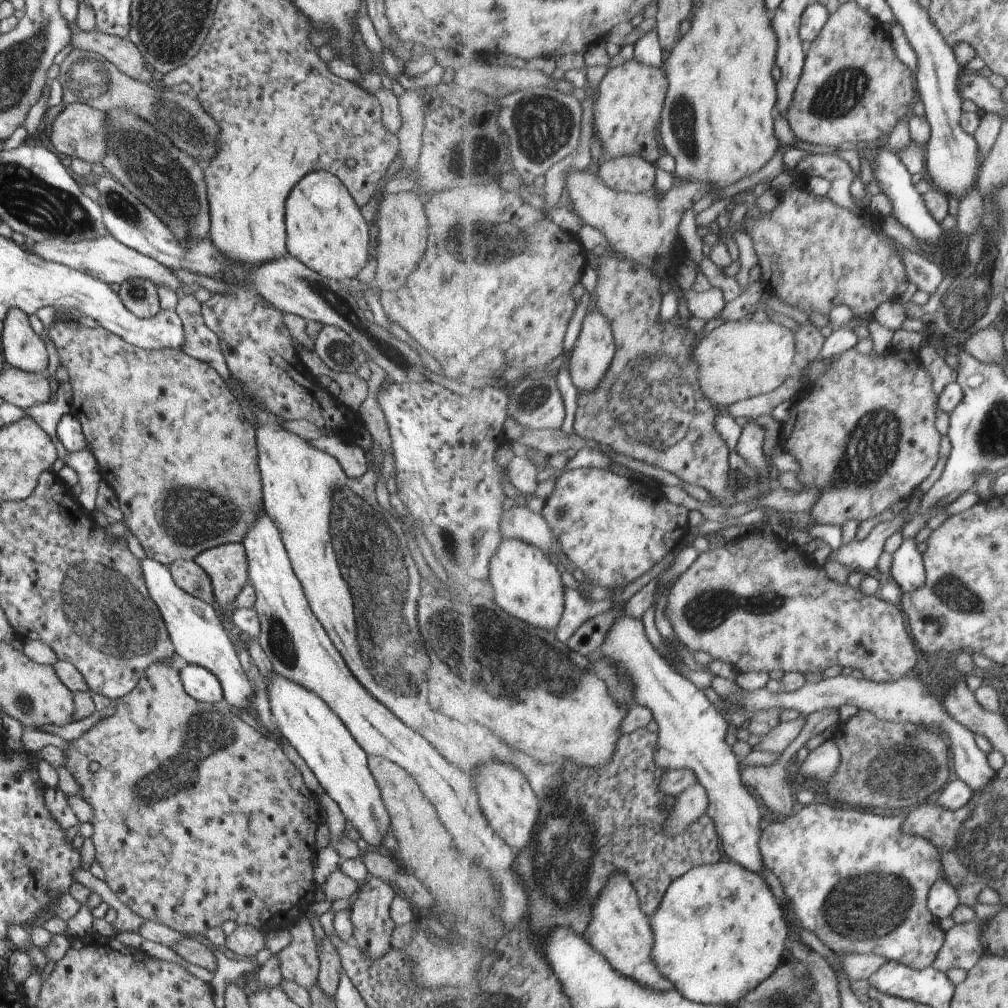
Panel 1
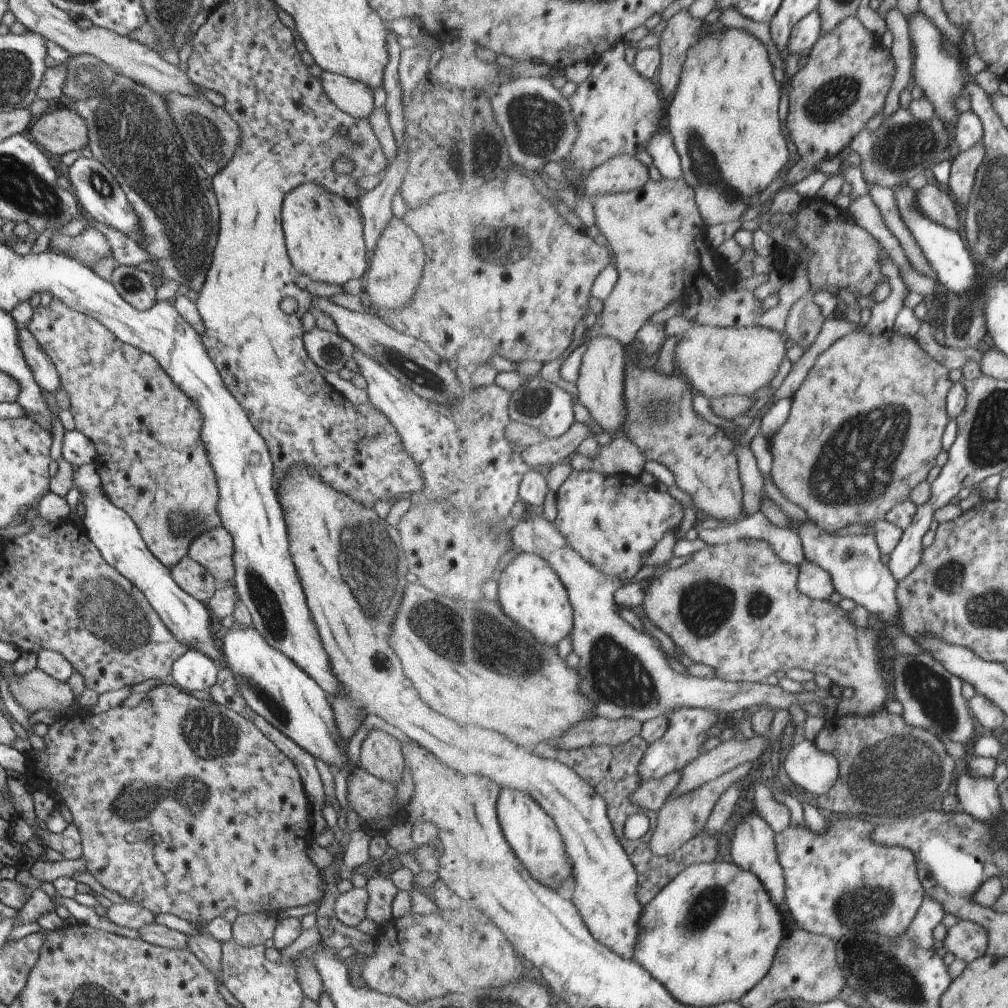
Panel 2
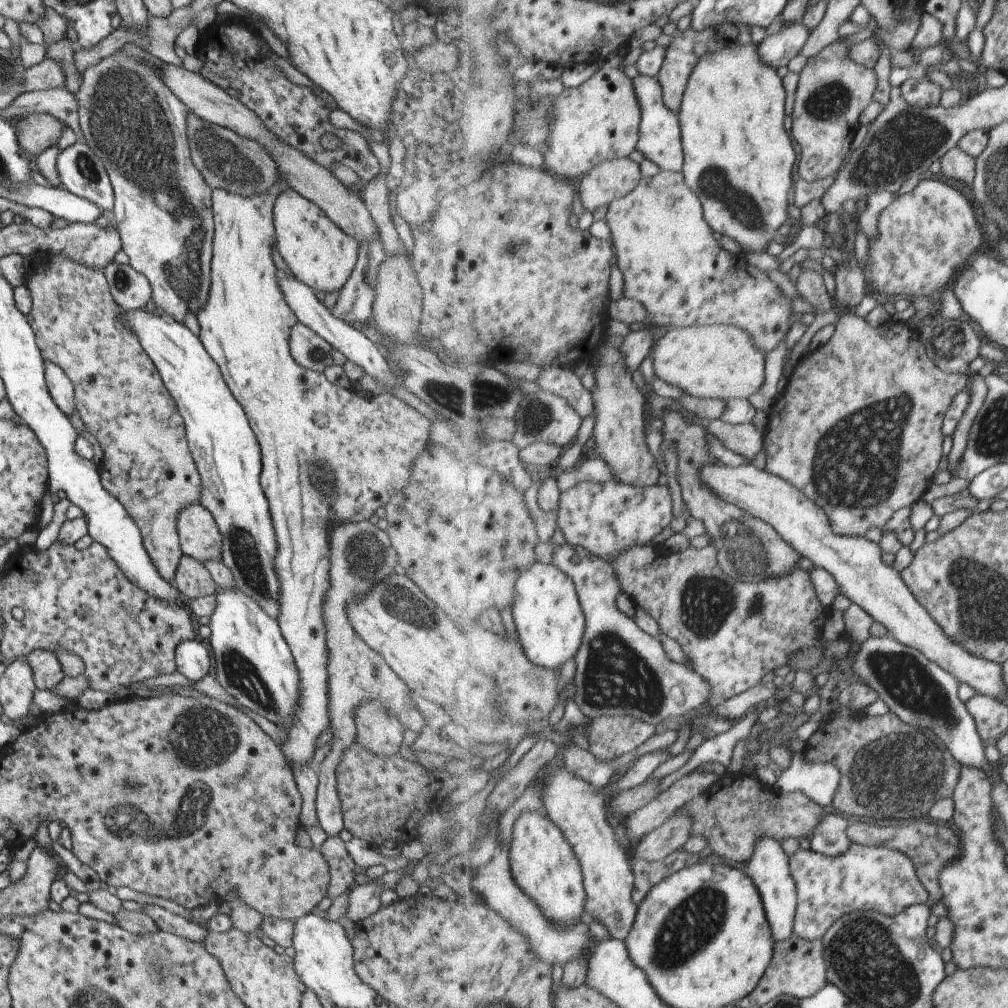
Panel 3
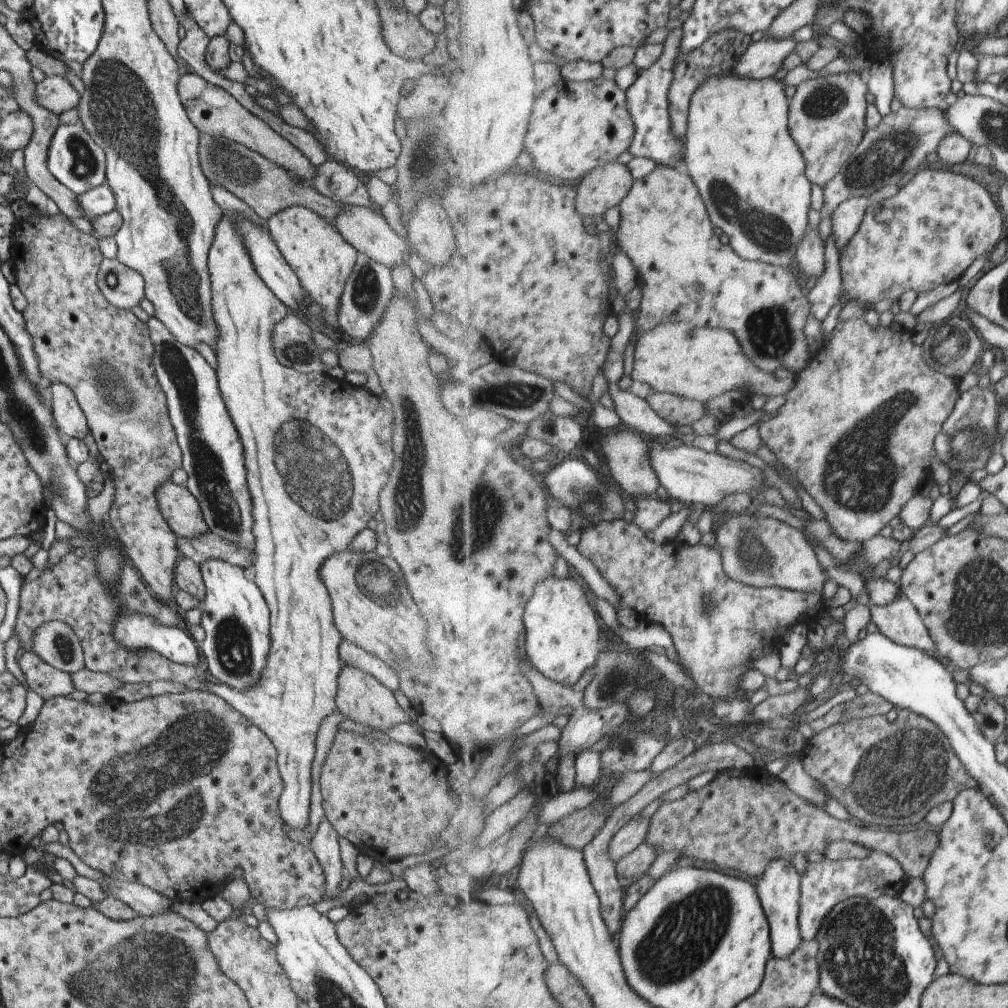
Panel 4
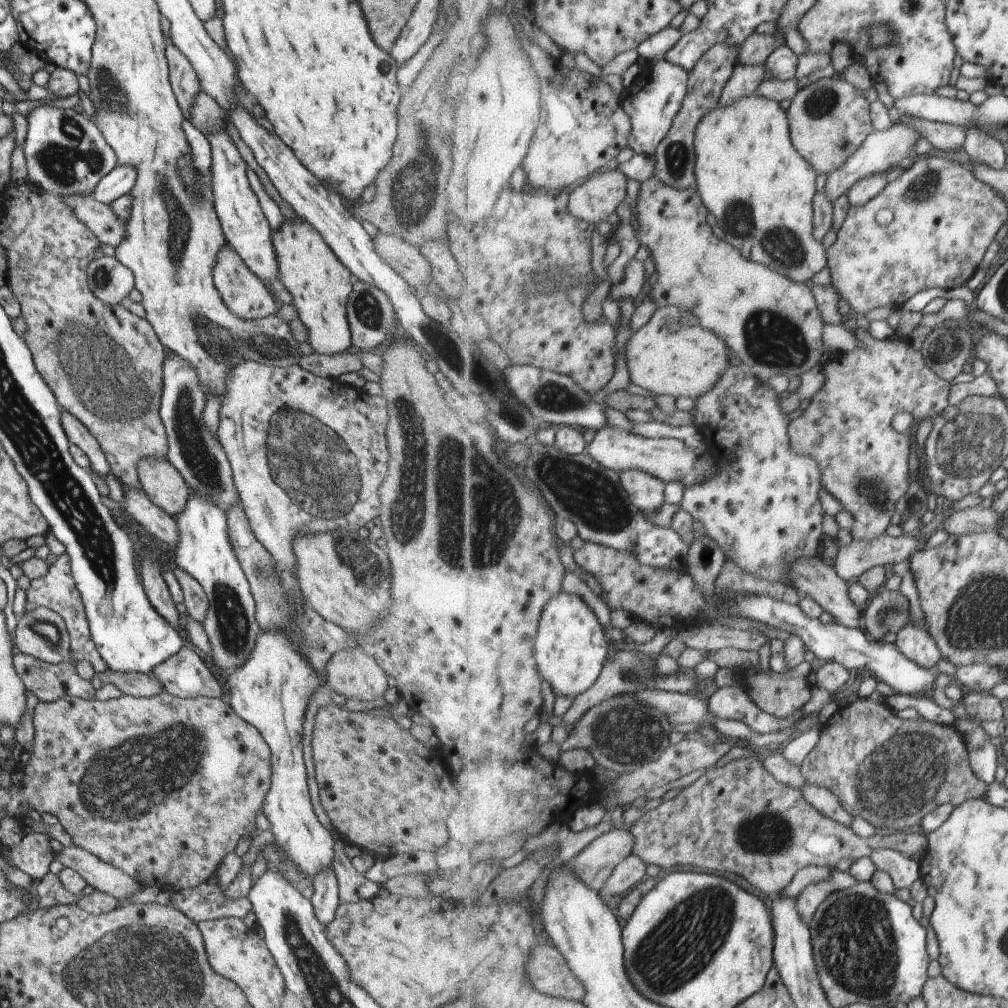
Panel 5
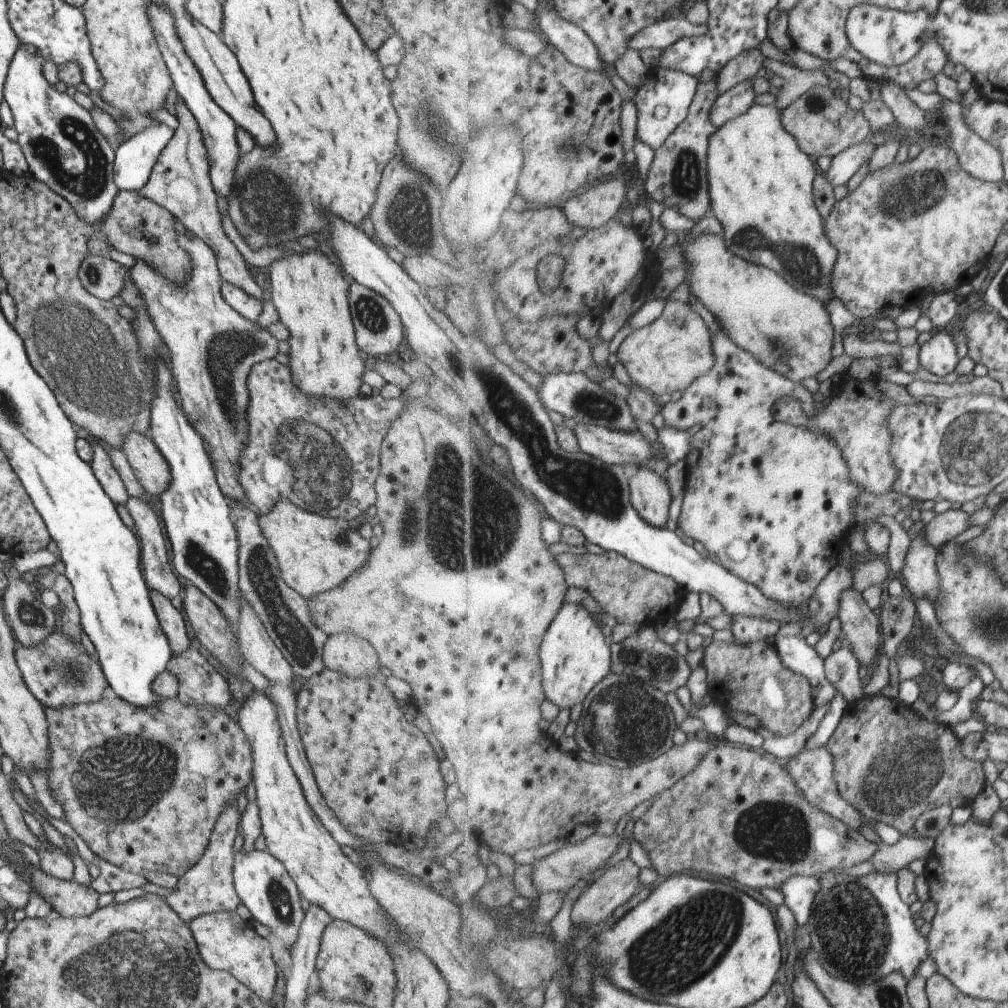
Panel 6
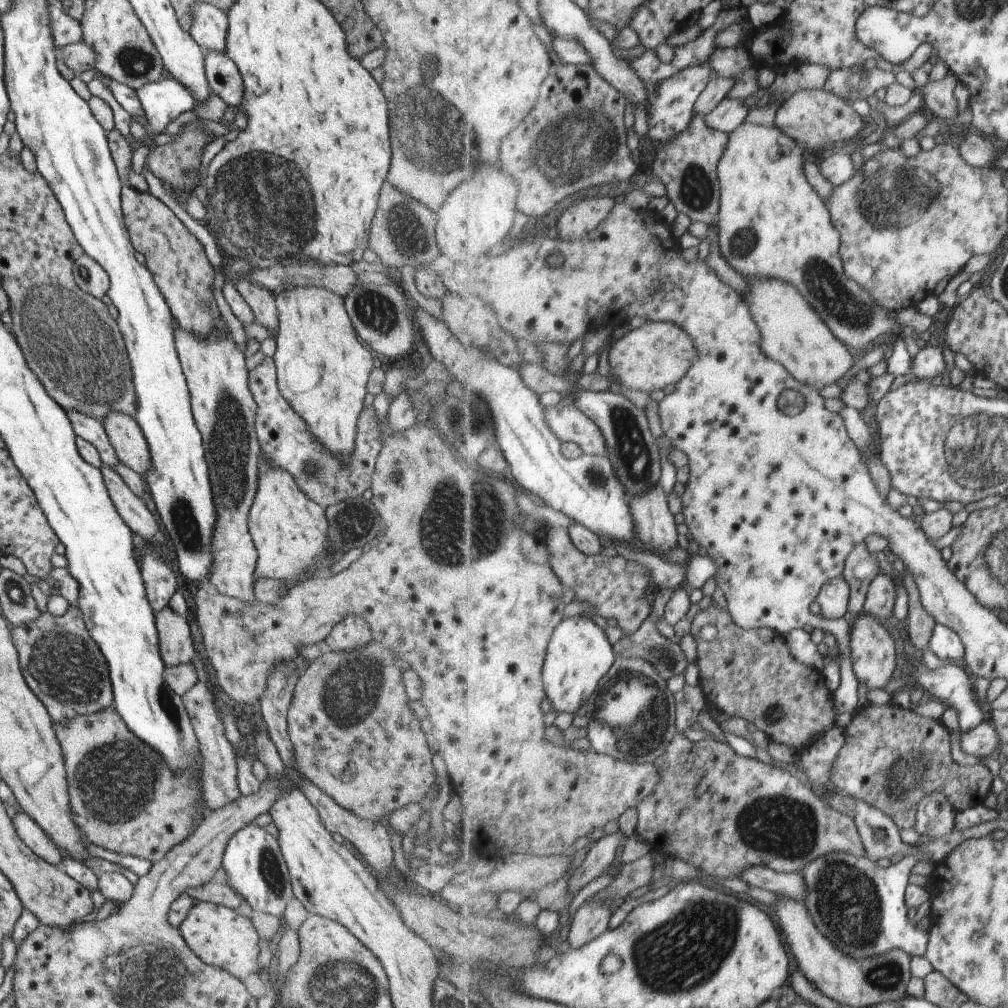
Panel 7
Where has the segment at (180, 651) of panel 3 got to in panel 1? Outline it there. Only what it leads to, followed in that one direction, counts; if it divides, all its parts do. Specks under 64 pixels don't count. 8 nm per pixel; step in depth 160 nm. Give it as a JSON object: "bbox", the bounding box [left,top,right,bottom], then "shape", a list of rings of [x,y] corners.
{"bbox":[179,665,222,704],"shape":[[[187,665],[179,670],[183,690],[200,703],[221,704],[222,688],[213,674],[200,666]]]}

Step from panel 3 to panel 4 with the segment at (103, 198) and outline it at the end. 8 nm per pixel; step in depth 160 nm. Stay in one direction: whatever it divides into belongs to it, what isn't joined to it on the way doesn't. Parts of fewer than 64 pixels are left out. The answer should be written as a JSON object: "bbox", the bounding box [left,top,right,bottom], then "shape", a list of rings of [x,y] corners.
{"bbox":[46,121,106,195],"shape":[[[81,121],[73,125],[58,125],[51,137],[46,156],[46,168],[62,185],[78,195],[106,182],[104,177],[104,152],[93,142]]]}

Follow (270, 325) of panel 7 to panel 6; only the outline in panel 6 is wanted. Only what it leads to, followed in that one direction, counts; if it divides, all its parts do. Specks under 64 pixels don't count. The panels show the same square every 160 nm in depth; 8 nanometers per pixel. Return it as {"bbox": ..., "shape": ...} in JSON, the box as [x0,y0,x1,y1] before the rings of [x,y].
{"bbox":[136,99,262,300],"shape":[[[181,99],[176,100],[174,110],[174,117],[178,122],[177,128],[173,131],[169,142],[161,149],[148,176],[148,182],[136,193],[170,212],[175,219],[181,221],[186,230],[200,238],[211,249],[222,280],[238,286],[245,294],[261,300],[262,290],[254,281],[253,270],[245,267],[245,261],[224,233],[218,198],[210,185],[206,150],[196,120]]]}

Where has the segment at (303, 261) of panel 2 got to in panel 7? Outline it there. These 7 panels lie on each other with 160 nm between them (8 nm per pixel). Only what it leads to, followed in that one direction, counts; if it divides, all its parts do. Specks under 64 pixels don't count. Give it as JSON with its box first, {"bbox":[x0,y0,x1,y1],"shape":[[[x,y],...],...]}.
{"bbox":[272,287,377,462],"shape":[[[282,287],[274,292],[277,310],[277,336],[272,360],[276,371],[276,386],[291,410],[305,422],[309,434],[319,446],[329,452],[337,462],[349,462],[355,446],[357,418],[366,395],[369,372],[377,365],[369,350],[359,343],[349,316],[343,306],[343,297],[319,287]]]}

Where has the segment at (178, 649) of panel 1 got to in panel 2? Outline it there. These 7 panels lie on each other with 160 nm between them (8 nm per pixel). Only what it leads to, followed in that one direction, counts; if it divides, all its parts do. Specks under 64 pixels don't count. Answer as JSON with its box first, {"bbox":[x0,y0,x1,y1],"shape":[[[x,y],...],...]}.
{"bbox":[72,463,219,661],"shape":[[[93,463],[72,467],[72,471],[72,486],[78,490],[84,506],[83,530],[99,551],[101,558],[144,594],[163,626],[167,627],[177,642],[188,647],[187,650],[199,651],[212,661],[217,660],[219,650],[213,639],[215,620],[210,616],[209,609],[177,586],[171,576],[171,570],[164,567],[145,546],[130,515],[124,510],[119,510],[119,507],[103,496],[98,471]]]}

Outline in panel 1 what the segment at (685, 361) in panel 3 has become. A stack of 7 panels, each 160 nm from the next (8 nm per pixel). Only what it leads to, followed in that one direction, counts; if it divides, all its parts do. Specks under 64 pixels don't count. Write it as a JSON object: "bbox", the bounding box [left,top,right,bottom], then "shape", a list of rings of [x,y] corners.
{"bbox":[694,321,796,409],"shape":[[[727,321],[709,333],[702,333],[694,350],[700,366],[700,382],[707,398],[720,409],[739,400],[769,394],[778,389],[796,371],[796,334],[773,321]]]}

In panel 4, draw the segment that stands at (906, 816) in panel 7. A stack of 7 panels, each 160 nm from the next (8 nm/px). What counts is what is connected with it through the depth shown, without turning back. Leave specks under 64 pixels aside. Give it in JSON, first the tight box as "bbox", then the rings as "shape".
{"bbox":[802,709,979,826],"shape":[[[909,709],[899,710],[892,722],[881,714],[819,732],[808,740],[802,763],[852,816],[882,826],[924,824],[936,806],[954,801],[967,787],[979,787],[947,735]]]}

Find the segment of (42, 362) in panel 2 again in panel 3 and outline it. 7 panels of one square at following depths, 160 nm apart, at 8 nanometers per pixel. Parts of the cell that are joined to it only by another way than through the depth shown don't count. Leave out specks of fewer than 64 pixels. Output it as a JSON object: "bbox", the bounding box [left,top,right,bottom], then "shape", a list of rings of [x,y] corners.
{"bbox":[43,361,74,416],"shape":[[[43,361],[46,387],[51,400],[59,407],[66,416],[74,410],[74,394],[71,381],[64,372],[51,361]]]}

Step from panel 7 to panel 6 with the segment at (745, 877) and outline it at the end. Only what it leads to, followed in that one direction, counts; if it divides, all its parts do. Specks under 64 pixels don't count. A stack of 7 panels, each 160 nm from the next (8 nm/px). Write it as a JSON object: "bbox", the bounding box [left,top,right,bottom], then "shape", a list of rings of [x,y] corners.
{"bbox":[780,876,822,924],"shape":[[[820,876],[791,877],[780,887],[788,908],[794,915],[797,924],[807,924],[811,918],[813,904],[822,892]]]}

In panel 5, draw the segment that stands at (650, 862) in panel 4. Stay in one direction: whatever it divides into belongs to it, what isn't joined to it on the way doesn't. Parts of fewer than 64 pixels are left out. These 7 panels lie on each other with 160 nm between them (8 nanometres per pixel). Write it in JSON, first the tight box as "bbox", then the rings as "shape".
{"bbox":[600,852,649,896],"shape":[[[633,852],[615,867],[600,893],[603,896],[625,894],[645,879],[648,872],[649,864]]]}

